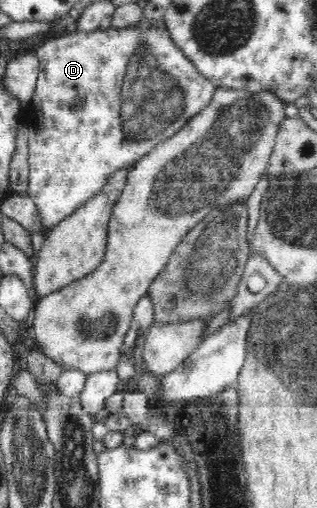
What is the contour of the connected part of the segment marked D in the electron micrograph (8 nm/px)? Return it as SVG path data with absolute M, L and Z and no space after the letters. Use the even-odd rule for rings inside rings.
M142 17L137 24L128 25L116 29L116 27L108 27L102 30L95 30L92 32L78 32L74 34L64 33L61 36L48 38L46 42L42 42L38 46L38 64L39 74L37 78L37 85L34 91L34 96L29 104L26 106L23 120L29 128L28 144L29 144L29 186L27 196L34 202L38 208L38 217L41 218L42 227L46 229L53 229L56 224L69 219L77 212L78 207L84 206L85 202L93 199L98 195L109 182L110 175L113 172L130 170L138 161L148 156L154 148L166 139L177 134L182 127L186 126L194 115L200 114L201 110L208 106L210 99L214 96L215 86L206 77L200 74L200 71L182 54L176 43L172 43L170 33L166 31L166 27L162 24L162 20L155 26L150 25L150 20Z

